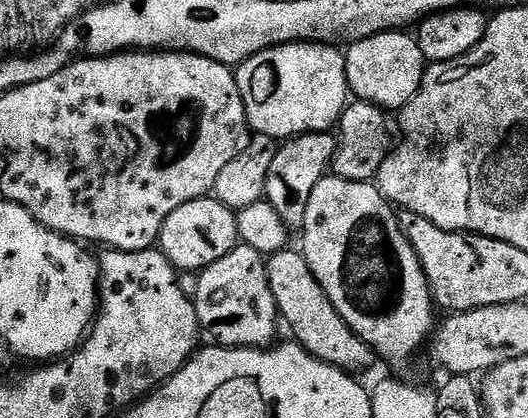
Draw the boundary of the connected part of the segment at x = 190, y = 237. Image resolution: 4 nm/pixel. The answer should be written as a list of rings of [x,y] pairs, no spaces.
[[[213,195],[184,203],[184,207],[176,207],[176,211],[172,211],[168,219],[164,219],[164,227],[157,244],[161,253],[173,263],[175,269],[198,273],[216,263],[216,259],[224,259],[228,251],[232,251],[240,244],[235,210],[229,209],[223,201]]]

